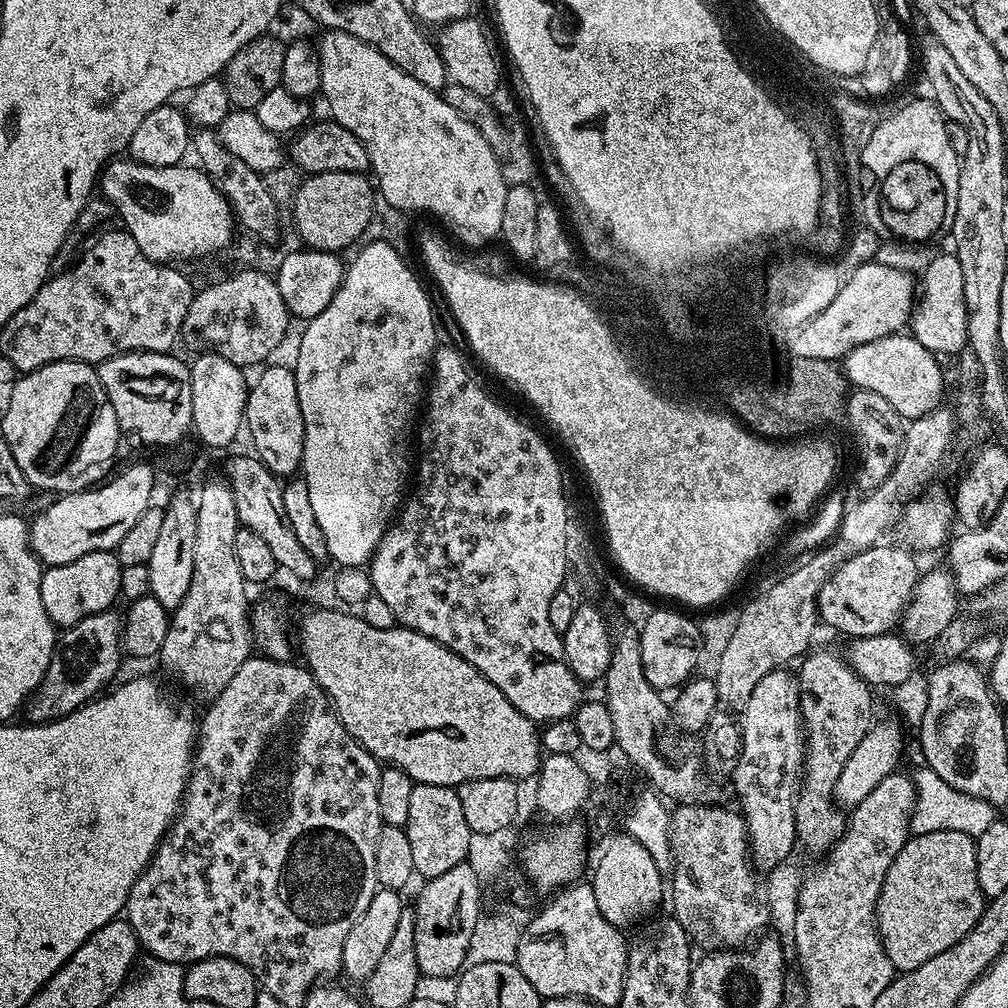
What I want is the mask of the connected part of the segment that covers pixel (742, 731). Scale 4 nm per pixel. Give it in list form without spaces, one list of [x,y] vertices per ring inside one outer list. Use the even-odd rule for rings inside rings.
[[[777,670],[766,674],[750,694],[744,711],[738,717],[738,752],[736,769],[732,772],[732,784],[736,787],[736,796],[740,799],[738,811],[748,828],[750,841],[750,859],[761,873],[767,874],[772,868],[789,859],[792,847],[797,847],[794,806],[796,793],[802,779],[804,767],[804,725],[800,723],[800,685],[797,677],[788,670]]]

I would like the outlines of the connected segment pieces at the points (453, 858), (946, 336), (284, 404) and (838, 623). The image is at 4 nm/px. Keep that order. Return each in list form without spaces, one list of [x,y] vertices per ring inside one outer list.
[[[413,783],[410,790],[410,818],[406,818],[403,830],[410,838],[417,877],[433,880],[438,878],[438,874],[446,874],[446,870],[454,870],[454,866],[467,861],[472,831],[470,826],[466,826],[460,793],[456,788]]]
[[[947,250],[939,256],[933,255],[932,261],[918,280],[918,299],[912,309],[910,334],[926,350],[935,352],[941,357],[952,356],[955,352],[965,351],[968,348],[968,311],[966,310],[966,281],[962,275],[962,262],[958,262],[955,251]]]
[[[271,364],[263,369],[265,372],[256,381],[254,379],[251,381],[244,419],[246,432],[252,435],[252,444],[256,447],[254,449],[256,459],[262,461],[277,478],[288,478],[299,473],[304,463],[304,419],[298,402],[295,371],[291,367],[283,368],[280,364]]]
[[[881,542],[874,548],[856,552],[822,586],[816,599],[816,611],[821,625],[833,628],[836,632],[845,632],[845,637],[858,636],[887,636],[899,625],[904,608],[912,601],[912,592],[916,588],[918,571],[916,572],[917,557],[907,547],[895,548],[889,542]]]

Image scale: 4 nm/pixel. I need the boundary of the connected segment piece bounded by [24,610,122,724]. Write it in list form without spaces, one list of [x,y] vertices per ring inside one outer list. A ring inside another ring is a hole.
[[[116,610],[99,612],[65,629],[57,639],[55,652],[42,682],[25,704],[25,719],[34,724],[48,723],[80,709],[117,679],[115,676],[120,668],[120,656],[122,616]]]

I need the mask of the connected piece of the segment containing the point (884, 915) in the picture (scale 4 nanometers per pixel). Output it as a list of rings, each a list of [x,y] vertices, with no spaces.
[[[955,830],[912,836],[898,850],[894,862],[890,862],[876,903],[876,930],[886,958],[890,958],[897,973],[914,970],[966,937],[983,914],[985,905],[986,897],[977,880],[975,839]]]

